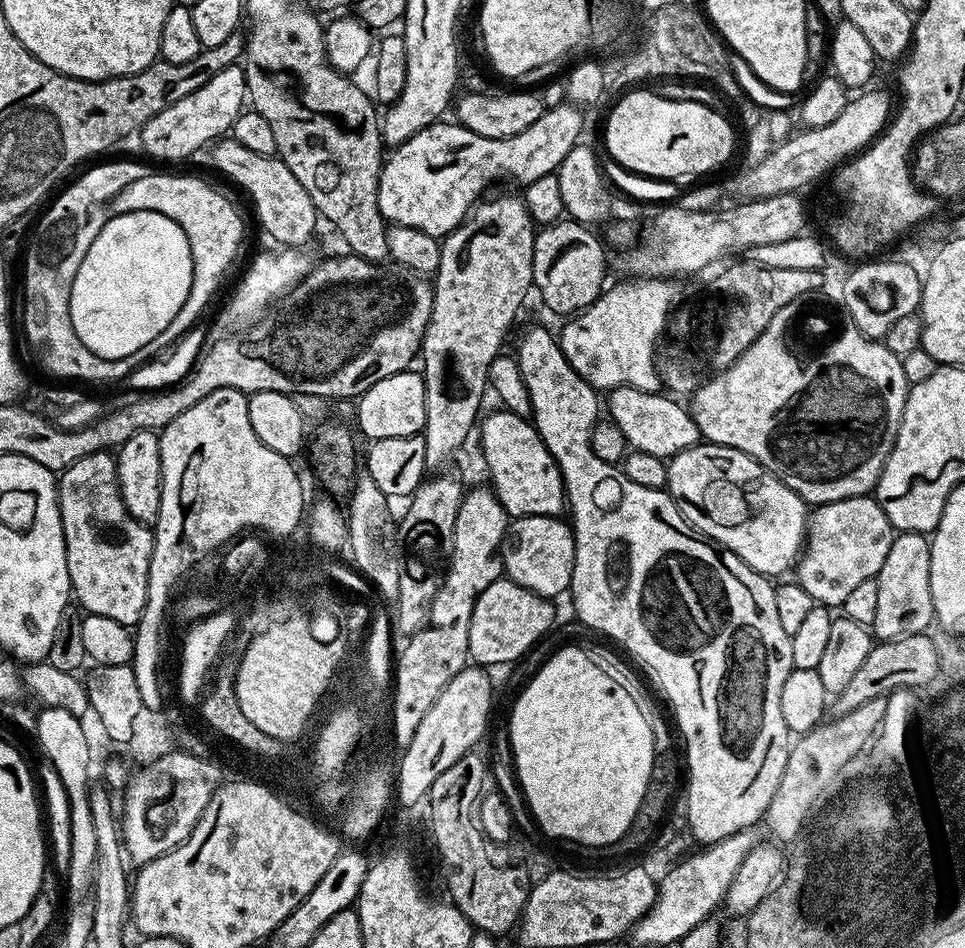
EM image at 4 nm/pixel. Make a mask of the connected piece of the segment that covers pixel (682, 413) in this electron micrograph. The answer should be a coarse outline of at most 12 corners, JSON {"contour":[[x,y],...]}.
{"contour":[[637,388],[606,412],[635,451],[671,458],[701,435],[689,409]]}

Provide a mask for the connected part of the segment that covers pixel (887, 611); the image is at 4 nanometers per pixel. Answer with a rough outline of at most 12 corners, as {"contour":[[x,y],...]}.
{"contour":[[893,535],[878,582],[877,641],[933,627],[927,535]]}

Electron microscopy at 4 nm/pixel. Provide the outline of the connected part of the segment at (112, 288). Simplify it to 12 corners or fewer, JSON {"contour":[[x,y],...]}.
{"contour":[[121,212],[70,290],[74,336],[121,360],[182,310],[186,234]]}

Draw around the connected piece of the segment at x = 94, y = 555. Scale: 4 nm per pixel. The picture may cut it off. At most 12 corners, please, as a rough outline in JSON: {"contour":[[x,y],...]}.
{"contour":[[115,455],[59,473],[66,566],[85,613],[136,625],[154,532]]}

